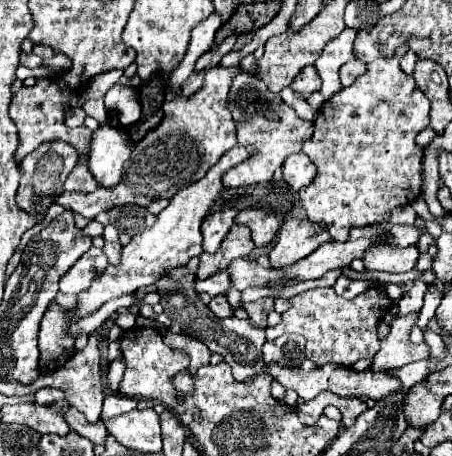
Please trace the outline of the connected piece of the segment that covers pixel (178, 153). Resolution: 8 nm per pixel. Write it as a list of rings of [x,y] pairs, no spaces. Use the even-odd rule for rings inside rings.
[[[215,66],[205,76],[205,82],[197,94],[191,98],[173,98],[163,104],[163,120],[151,130],[141,142],[133,146],[129,160],[125,162],[125,176],[121,184],[113,190],[97,188],[91,194],[79,192],[61,192],[53,196],[53,204],[61,204],[65,210],[73,210],[87,220],[93,220],[99,212],[111,210],[123,204],[139,204],[147,206],[157,198],[173,198],[177,188],[185,188],[185,184],[193,184],[193,180],[201,180],[205,172],[217,164],[221,154],[237,144],[235,122],[231,118],[231,110],[227,108],[231,82],[237,72],[245,72],[241,66]]]

